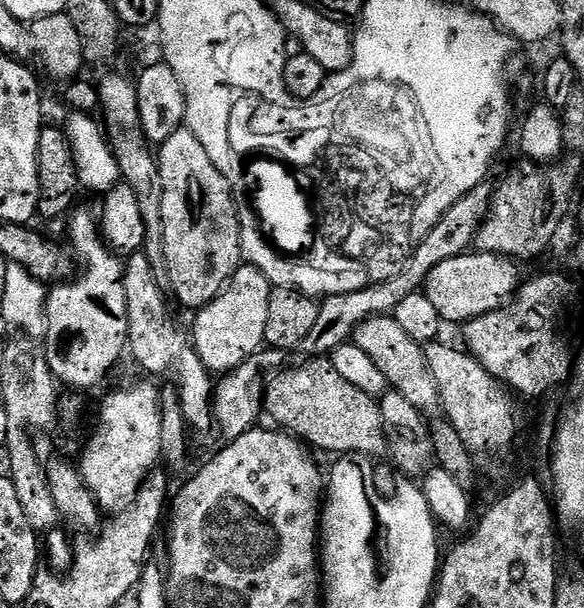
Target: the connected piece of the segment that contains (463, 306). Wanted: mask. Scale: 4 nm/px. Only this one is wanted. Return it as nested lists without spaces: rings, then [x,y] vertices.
[[[467,252],[452,260],[444,260],[444,264],[436,264],[436,268],[428,272],[424,293],[436,308],[443,323],[463,324],[474,317],[500,309],[513,298],[520,287],[518,266],[519,263],[513,258]]]

